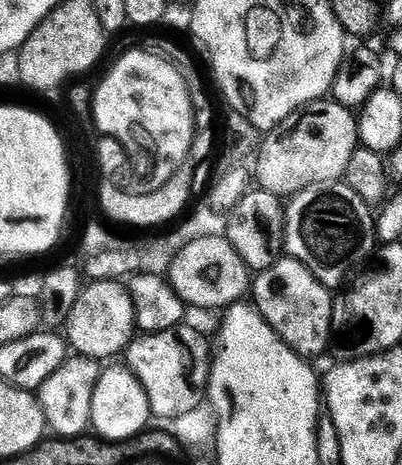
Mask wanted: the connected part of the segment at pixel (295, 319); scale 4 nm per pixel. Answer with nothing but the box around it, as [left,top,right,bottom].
[252,255,335,359]

